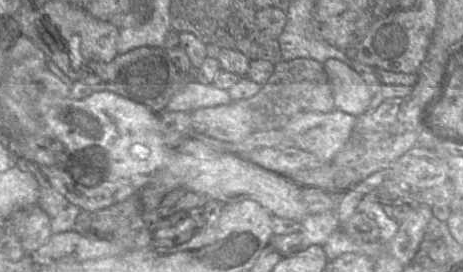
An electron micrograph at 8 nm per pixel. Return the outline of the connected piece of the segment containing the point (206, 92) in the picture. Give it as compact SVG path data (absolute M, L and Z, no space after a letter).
M196 80L184 85L166 104L165 110L178 112L199 107L231 105L232 100L227 93L212 86L203 86Z

